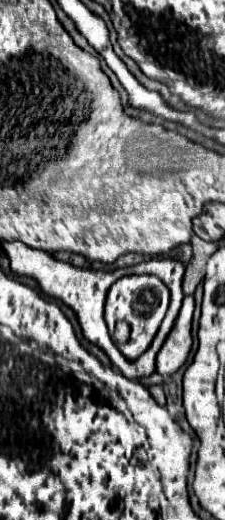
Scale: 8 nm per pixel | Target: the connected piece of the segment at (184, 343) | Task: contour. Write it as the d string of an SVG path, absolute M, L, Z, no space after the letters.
M193 296L183 298L181 312L175 320L173 330L169 332L163 348L157 354L157 372L161 376L171 376L175 374L187 360L193 338L191 338L191 316L193 316Z

